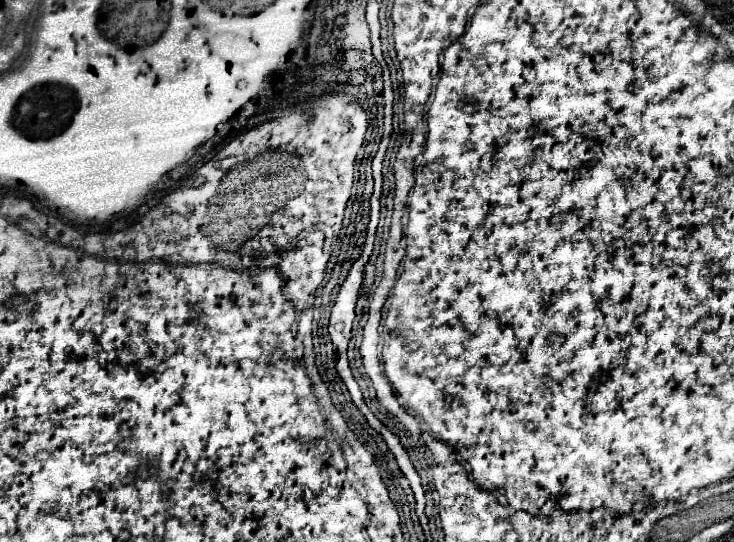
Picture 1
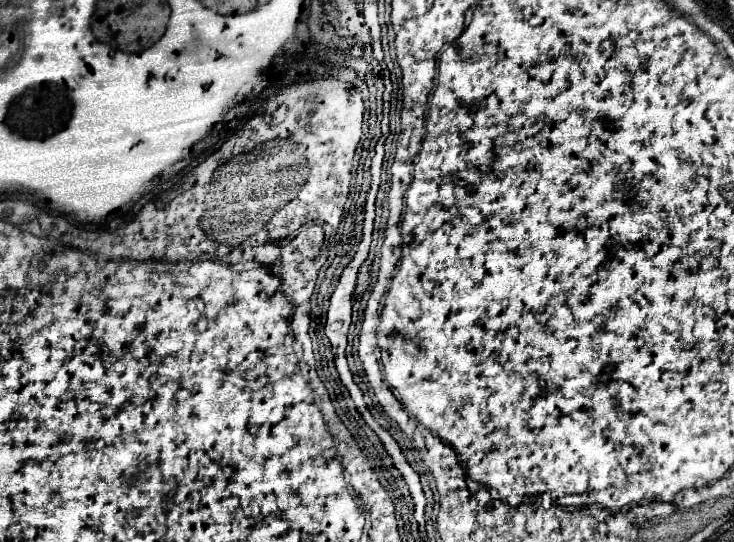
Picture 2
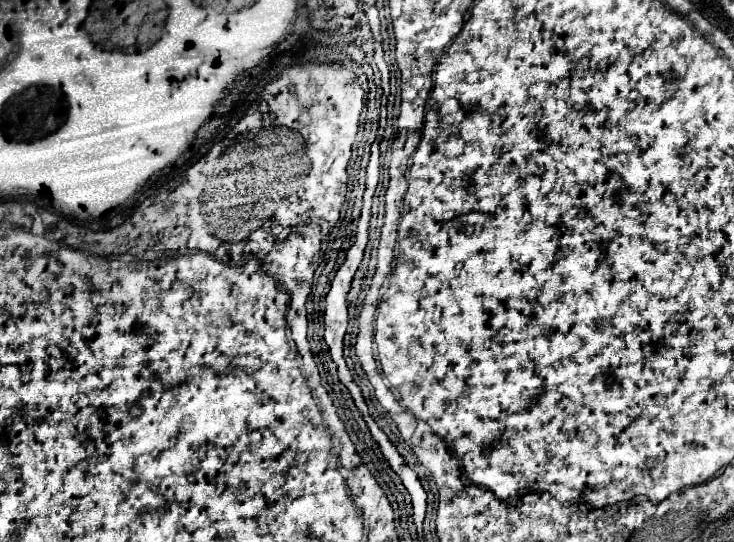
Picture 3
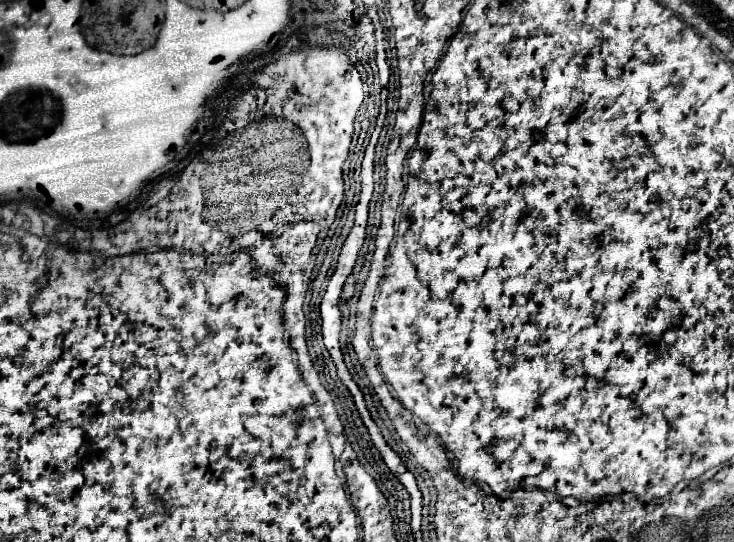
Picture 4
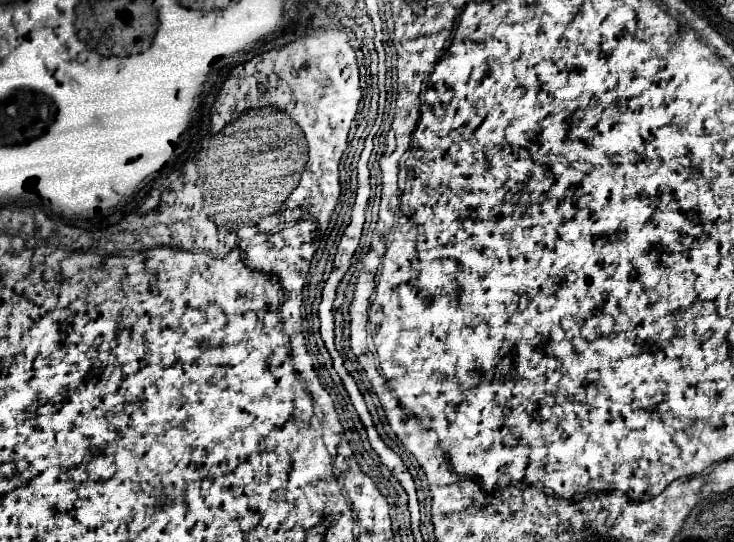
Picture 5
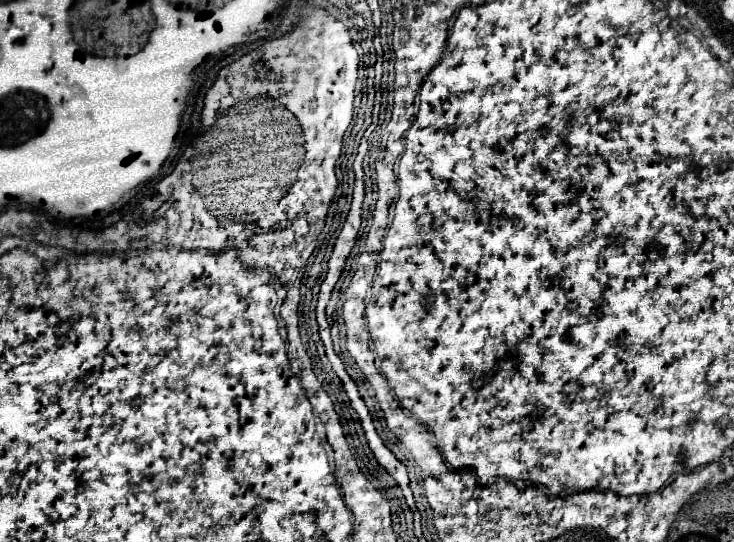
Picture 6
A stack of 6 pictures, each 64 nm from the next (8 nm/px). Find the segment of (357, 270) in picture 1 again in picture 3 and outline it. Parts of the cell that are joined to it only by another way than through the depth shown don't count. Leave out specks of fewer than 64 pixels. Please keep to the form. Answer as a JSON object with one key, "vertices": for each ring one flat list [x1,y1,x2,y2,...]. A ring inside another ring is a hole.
{"vertices":[[358,232,354,246,348,250,346,262,344,262,342,268,336,272,336,278,334,278,334,282,332,282,332,288,330,288,330,292,328,292,328,296,326,296,326,312,324,312,326,332,324,332,324,338,322,338,322,334,310,334,310,348,312,348,312,352,328,352,328,350,330,350,332,360,334,360,336,366,338,366,338,376,344,380,344,384,348,386,348,390,350,390,352,396,354,396,354,390,360,390,360,388,352,382,350,370,348,370,348,366,346,366,346,362,344,362,344,354,342,354,342,350,344,350,344,334,346,334,346,326,348,326,348,302,346,302,346,294,350,292,350,282,352,282,352,278,354,278,354,274,356,274,356,270,358,270,358,266,360,266,360,262,362,262,366,244,368,244,368,232]]}

